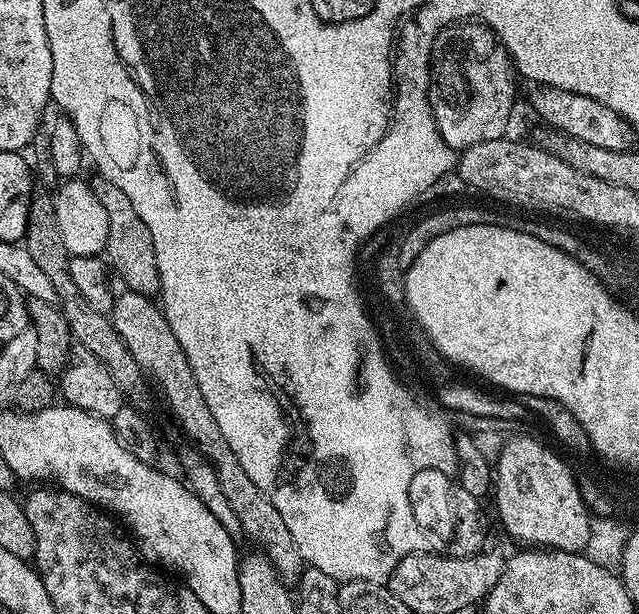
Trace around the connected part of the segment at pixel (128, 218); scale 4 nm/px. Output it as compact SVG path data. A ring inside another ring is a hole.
M95 175L89 184L93 195L97 195L97 203L105 207L105 215L109 215L109 235L105 250L106 260L113 270L114 276L124 281L126 288L132 293L140 293L154 298L159 293L159 272L157 271L157 255L153 251L153 235L149 235L149 227L141 223L141 215L129 203L129 198L121 187L113 187L109 179Z

